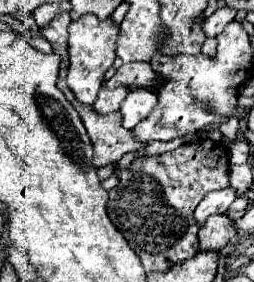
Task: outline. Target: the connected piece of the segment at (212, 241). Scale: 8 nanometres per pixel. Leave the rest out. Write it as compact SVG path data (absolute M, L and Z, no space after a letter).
M212 215L204 227L200 227L198 237L200 237L200 251L214 249L218 251L224 247L232 237L236 235L234 219L228 215Z

